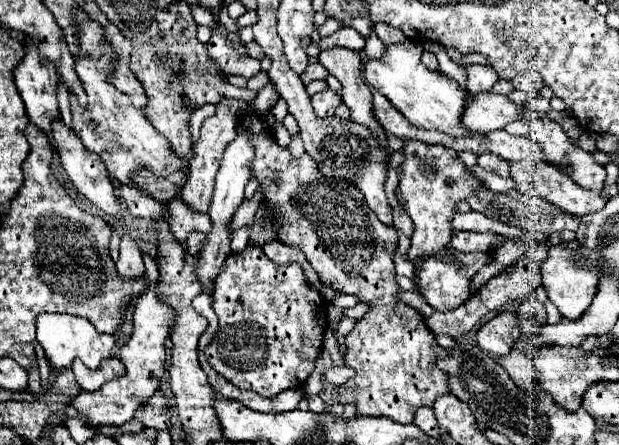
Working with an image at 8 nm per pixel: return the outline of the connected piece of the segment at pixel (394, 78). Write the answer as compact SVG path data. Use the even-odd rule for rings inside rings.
M410 39L396 45L388 45L388 51L380 61L374 59L364 61L364 77L368 85L380 91L410 121L410 125L416 125L426 131L440 131L450 137L486 139L484 133L470 133L470 129L462 125L462 113L466 109L466 101L470 101L470 97L474 95L462 89L454 79L428 71L420 61L422 53L424 53L422 45Z

